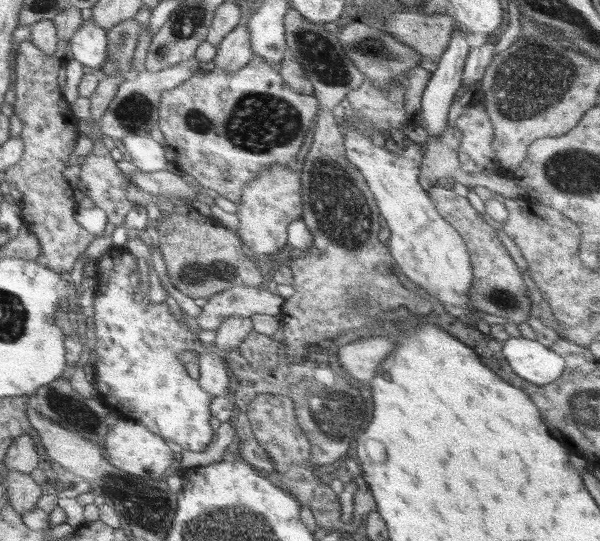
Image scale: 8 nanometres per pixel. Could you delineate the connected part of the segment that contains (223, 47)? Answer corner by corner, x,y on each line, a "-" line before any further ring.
246,22
238,25
218,44
213,62
216,67
234,72
246,66
253,59
250,50
250,29

